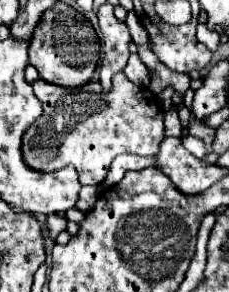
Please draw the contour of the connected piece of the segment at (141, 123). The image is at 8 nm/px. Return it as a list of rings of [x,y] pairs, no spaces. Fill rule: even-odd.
[[[117,73],[113,79],[113,89],[103,91],[99,81],[91,81],[89,85],[83,85],[81,89],[61,89],[57,85],[49,85],[43,79],[37,79],[31,83],[37,99],[43,103],[43,119],[49,123],[53,119],[53,127],[33,127],[33,135],[25,135],[21,143],[23,161],[33,171],[41,173],[53,173],[57,169],[63,169],[67,165],[73,165],[79,173],[81,185],[99,185],[109,171],[111,161],[121,153],[133,153],[133,155],[153,155],[157,153],[159,141],[163,135],[163,117],[159,117],[159,103],[157,101],[145,101],[143,95],[147,95],[149,89],[139,87],[131,83],[125,73]],[[45,129],[53,129],[49,137],[45,137]]]

